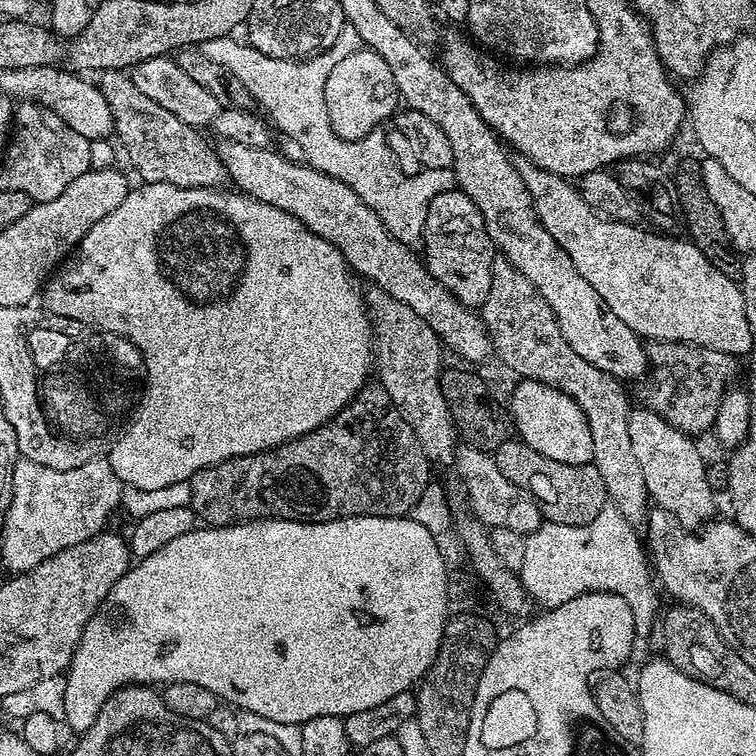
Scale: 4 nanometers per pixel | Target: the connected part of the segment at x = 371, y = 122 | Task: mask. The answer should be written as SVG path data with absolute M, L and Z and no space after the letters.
M365 47L336 61L334 70L330 70L330 78L326 78L324 97L330 126L334 126L334 134L343 140L361 140L366 134L377 131L380 123L388 115L389 119L401 103L400 92L394 86L394 74L390 74L386 58Z

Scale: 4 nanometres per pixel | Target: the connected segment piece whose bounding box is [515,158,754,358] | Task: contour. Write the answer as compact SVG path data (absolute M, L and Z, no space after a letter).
M523 158L517 159L515 166L522 182L526 182L536 217L542 226L546 226L546 234L558 242L560 249L574 264L574 270L590 282L605 306L618 314L618 318L622 318L622 322L626 322L637 336L648 342L665 340L675 344L692 344L695 348L718 350L737 358L747 357L753 351L754 334L750 330L750 322L746 322L746 306L739 283L733 277L722 274L722 270L718 270L718 266L712 264L690 239L676 240L680 238L656 230L644 233L643 227L635 224L605 220L585 202L579 187L571 179L550 174L550 170L542 170Z

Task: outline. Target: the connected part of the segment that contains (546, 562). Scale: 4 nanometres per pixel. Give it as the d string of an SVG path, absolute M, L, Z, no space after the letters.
M605 506L594 522L582 526L541 523L538 530L524 538L526 558L522 561L519 578L529 597L535 603L537 600L544 610L562 606L562 602L570 602L570 598L578 598L587 592L618 594L626 598L634 614L637 633L641 637L648 636L652 632L652 623L658 620L657 585L650 571L645 545L642 540L640 545L636 531L634 525L614 506Z

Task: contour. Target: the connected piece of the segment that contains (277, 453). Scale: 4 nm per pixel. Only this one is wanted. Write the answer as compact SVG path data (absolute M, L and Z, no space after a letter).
M369 382L335 418L326 421L318 430L314 430L305 436L299 436L297 440L288 440L285 444L280 444L278 447L271 448L265 452L255 452L249 456L230 458L226 462L215 464L206 470L198 470L198 474L194 474L190 481L192 485L190 507L197 521L201 525L210 528L225 528L231 524L247 524L253 520L266 519L298 520L310 524L321 524L322 522L341 520L351 516L408 516L412 511L414 502L418 502L419 496L422 495L422 490L426 490L426 486L430 482L428 460L430 460L429 453L422 450L414 430L402 418L402 414L394 406L390 394L386 394L386 390L379 382Z

